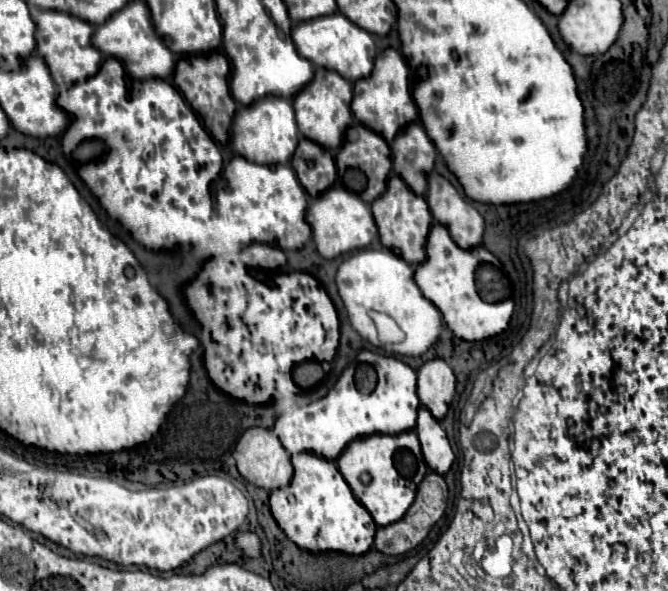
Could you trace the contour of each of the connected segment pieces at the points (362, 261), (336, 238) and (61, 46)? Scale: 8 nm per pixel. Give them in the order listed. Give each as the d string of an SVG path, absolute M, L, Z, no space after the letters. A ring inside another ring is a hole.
M384 248L356 252L354 256L350 256L348 260L344 260L340 264L338 274L336 274L336 286L344 300L344 306L348 310L354 330L370 344L384 348L392 354L400 354L400 356L420 356L440 340L440 330L444 328L444 318L442 318L440 310L420 292L420 288L414 280L414 266L406 264L406 260L402 260L394 252L384 250ZM370 310L390 314L398 322L398 326L402 328L406 338L400 344L382 346L378 340L376 324L368 314Z
M340 184L328 188L322 196L312 200L306 212L306 220L312 228L312 238L316 242L316 248L324 258L338 258L352 250L366 248L378 236L378 226L374 224L370 206L358 194L346 190Z
M42 12L36 20L36 50L46 60L56 84L60 88L66 88L74 82L80 82L82 76L98 72L102 54L94 44L90 44L90 36L94 34L94 28L86 24L84 20L78 20L76 16L66 16L64 12Z

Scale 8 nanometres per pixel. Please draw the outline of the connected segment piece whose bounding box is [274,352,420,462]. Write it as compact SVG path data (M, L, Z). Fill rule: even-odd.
M360 352L356 362L352 362L342 376L338 378L336 386L320 400L296 408L290 414L282 414L276 424L274 424L274 434L280 438L282 446L290 454L298 452L312 452L320 458L326 458L330 462L336 462L338 456L342 454L342 448L354 440L354 436L370 436L370 432L408 432L416 424L416 414L418 414L420 400L416 396L416 372L406 366L404 362L392 358L392 356L382 356L382 354L366 354ZM364 360L364 364L370 364L376 369L378 376L378 386L370 394L362 394L356 388L354 374L356 366Z

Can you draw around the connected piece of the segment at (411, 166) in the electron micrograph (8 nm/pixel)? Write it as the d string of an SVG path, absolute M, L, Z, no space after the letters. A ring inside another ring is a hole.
M420 122L408 124L392 142L394 170L420 196L426 194L428 174L434 168L436 156L436 146Z

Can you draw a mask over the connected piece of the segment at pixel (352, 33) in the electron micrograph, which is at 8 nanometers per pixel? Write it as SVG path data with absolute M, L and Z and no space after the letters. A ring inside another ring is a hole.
M336 12L330 16L314 18L308 22L298 22L292 28L292 40L298 48L298 52L308 58L314 66L330 68L338 72L344 80L356 82L360 78L370 76L372 66L374 66L374 40L370 40L370 34L350 22L344 14ZM372 48L372 52L370 52Z

